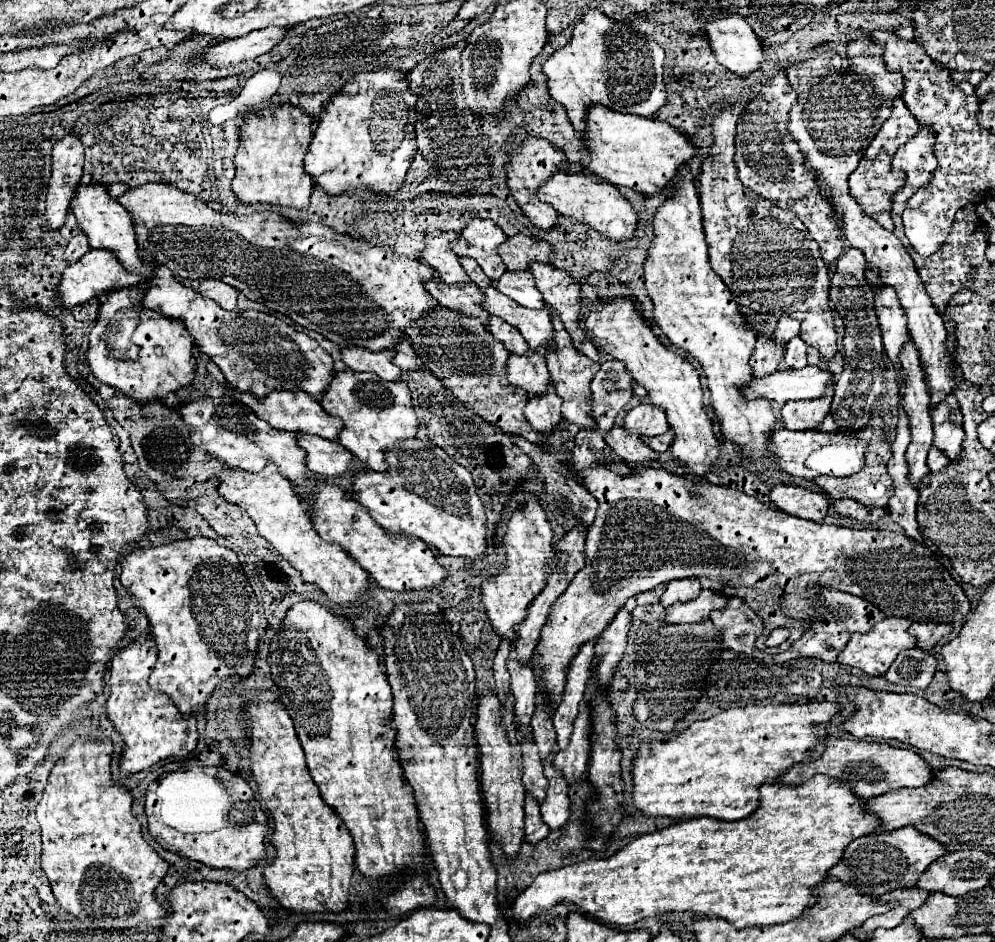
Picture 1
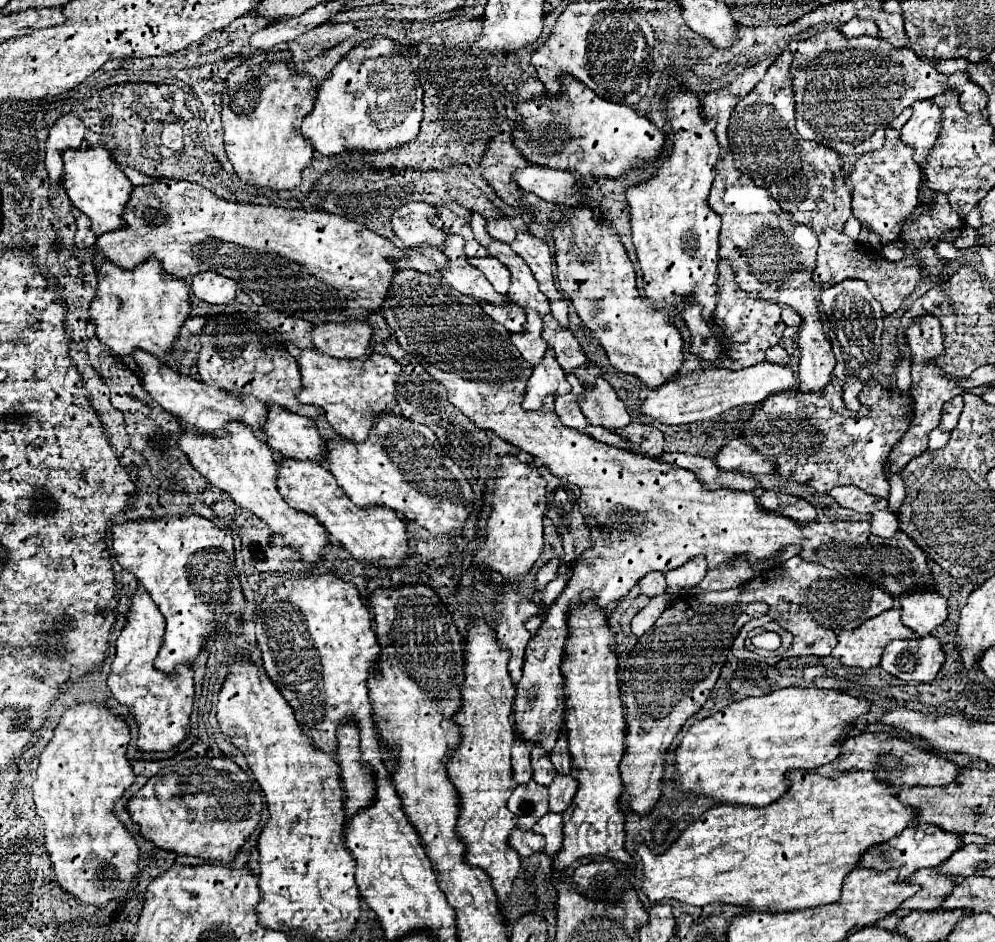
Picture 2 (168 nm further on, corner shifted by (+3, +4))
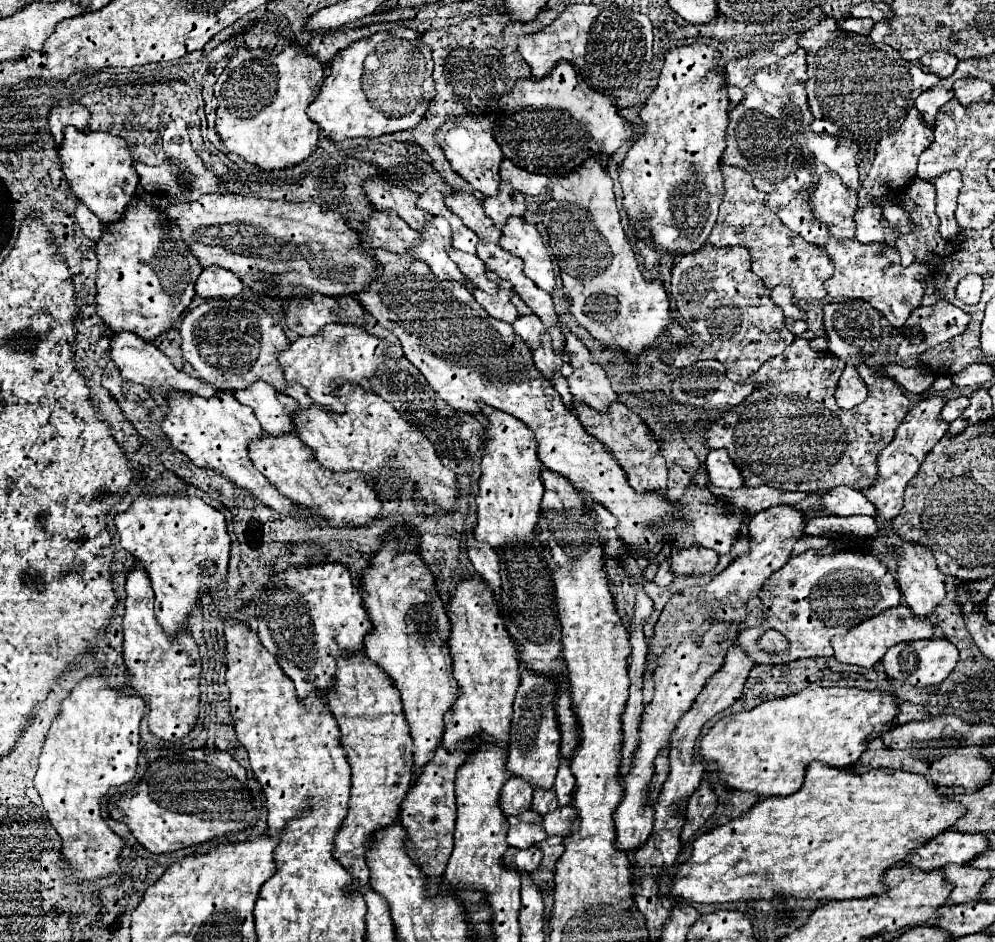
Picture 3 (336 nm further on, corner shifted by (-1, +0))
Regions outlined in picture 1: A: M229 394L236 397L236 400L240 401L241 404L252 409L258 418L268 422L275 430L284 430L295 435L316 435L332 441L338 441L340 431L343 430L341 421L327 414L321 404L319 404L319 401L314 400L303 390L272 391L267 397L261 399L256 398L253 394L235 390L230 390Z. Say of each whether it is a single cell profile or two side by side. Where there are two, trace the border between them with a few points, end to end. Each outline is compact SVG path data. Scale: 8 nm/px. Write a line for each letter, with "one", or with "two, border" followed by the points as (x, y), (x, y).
A: one

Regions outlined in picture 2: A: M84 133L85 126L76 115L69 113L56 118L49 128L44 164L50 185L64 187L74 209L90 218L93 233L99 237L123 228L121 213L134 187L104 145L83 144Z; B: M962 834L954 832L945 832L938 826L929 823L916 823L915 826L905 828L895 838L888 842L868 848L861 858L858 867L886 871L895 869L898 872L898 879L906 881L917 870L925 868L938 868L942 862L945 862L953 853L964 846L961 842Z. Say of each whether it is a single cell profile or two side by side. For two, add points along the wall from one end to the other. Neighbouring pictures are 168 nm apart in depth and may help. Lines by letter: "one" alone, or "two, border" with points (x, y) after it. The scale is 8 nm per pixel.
A: two, border (83, 145), (76, 148), (68, 148), (61, 154), (63, 164), (61, 184)
B: one

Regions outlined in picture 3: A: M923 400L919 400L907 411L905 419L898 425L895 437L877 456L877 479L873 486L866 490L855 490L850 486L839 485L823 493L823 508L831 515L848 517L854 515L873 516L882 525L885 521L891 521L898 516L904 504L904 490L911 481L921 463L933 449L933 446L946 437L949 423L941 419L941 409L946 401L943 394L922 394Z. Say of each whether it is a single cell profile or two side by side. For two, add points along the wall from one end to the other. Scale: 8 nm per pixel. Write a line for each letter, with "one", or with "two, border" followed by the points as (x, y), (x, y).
A: two, border (862, 491), (864, 496), (876, 508), (875, 516)

